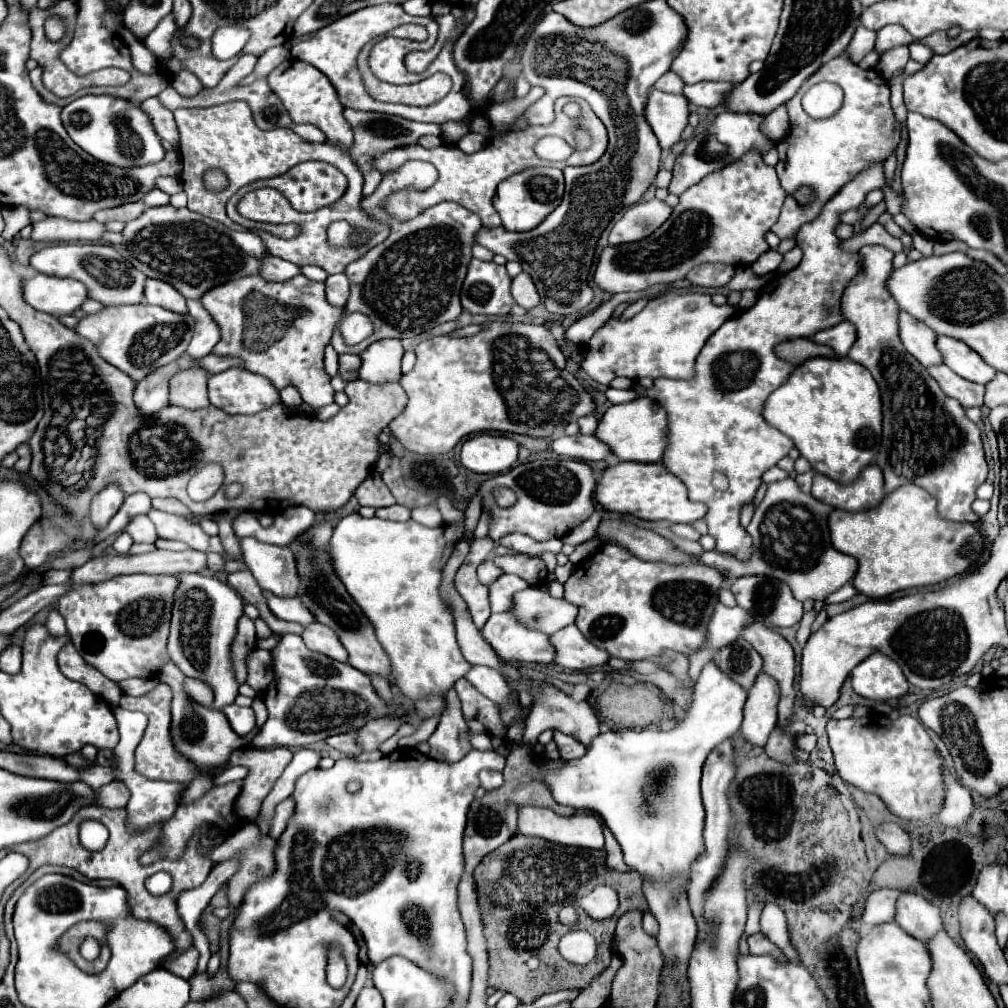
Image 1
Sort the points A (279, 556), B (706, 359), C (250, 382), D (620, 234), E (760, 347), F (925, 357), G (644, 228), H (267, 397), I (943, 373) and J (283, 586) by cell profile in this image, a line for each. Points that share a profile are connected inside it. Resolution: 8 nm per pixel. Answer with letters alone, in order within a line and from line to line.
A J
B E
C H
D G
F
I

